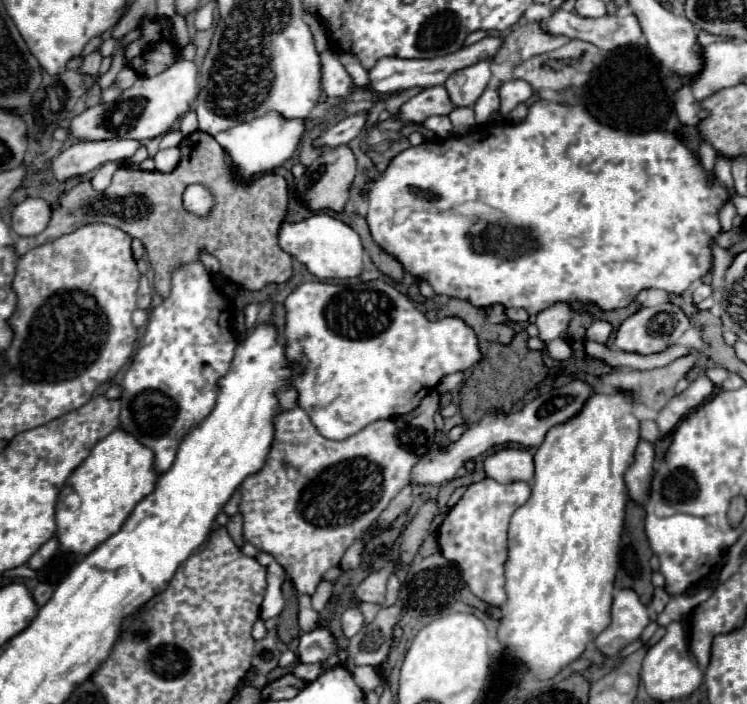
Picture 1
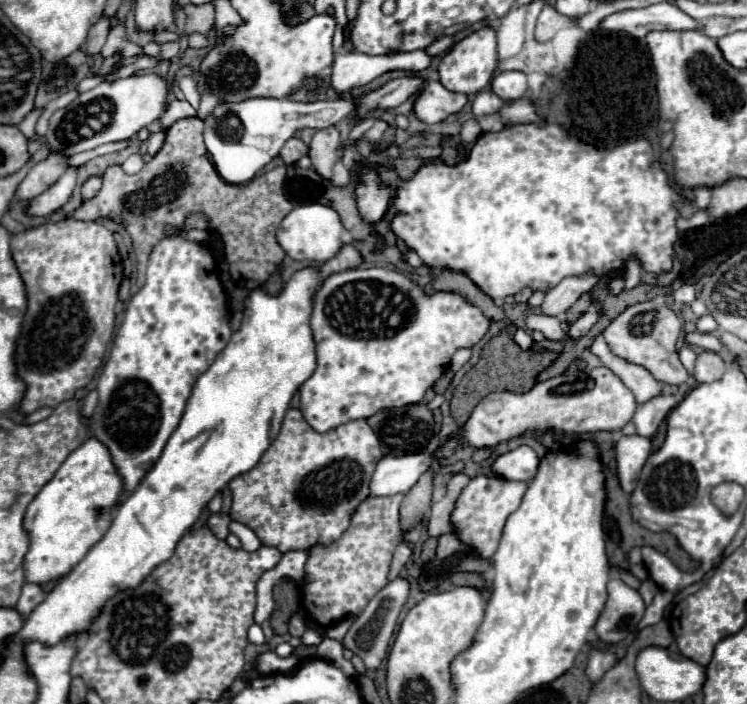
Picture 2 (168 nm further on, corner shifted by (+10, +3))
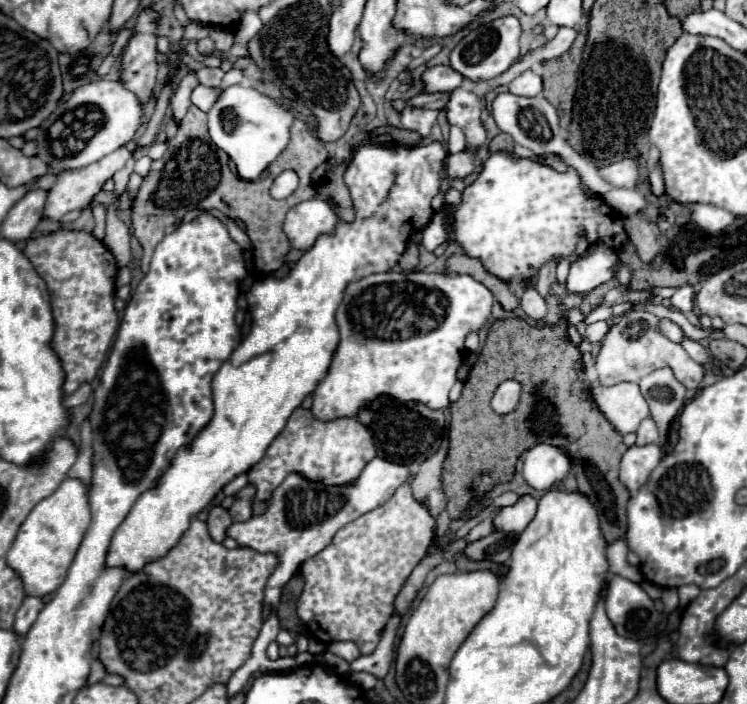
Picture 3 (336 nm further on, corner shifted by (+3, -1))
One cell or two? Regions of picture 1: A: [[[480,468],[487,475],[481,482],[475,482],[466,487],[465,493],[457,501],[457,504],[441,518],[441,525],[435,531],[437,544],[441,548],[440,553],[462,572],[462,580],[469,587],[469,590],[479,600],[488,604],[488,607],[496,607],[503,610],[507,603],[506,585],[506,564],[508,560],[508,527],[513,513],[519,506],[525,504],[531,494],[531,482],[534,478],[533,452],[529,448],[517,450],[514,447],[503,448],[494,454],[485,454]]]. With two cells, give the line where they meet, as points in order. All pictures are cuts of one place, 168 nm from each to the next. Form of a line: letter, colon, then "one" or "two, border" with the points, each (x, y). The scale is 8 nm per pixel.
A: two, border (485, 477), (490, 477), (502, 483), (517, 480), (530, 482)

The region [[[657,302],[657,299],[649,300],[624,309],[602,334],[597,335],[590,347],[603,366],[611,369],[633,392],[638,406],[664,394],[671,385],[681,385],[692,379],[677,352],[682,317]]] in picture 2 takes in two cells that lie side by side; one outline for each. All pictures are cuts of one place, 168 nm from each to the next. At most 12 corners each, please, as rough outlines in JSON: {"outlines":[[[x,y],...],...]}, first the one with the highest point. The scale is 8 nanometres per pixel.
{"outlines":[[[654,299],[627,307],[602,334],[613,355],[670,388],[692,377],[683,327]],[[603,334],[590,349],[638,406],[666,392],[645,367],[613,355]]]}

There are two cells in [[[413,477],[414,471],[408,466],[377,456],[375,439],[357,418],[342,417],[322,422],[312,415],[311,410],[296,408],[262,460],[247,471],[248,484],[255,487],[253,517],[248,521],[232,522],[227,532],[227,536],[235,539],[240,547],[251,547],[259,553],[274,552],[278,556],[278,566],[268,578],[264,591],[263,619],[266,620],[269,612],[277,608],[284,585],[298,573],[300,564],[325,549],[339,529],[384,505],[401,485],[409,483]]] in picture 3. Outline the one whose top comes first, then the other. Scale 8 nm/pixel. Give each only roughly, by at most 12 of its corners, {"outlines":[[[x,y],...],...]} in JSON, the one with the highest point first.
{"outlines":[[[298,407],[247,471],[253,516],[291,473],[352,485],[377,456],[357,418]],[[378,456],[352,485],[291,473],[238,546],[274,552],[263,619],[300,564],[384,505],[413,469]]]}

